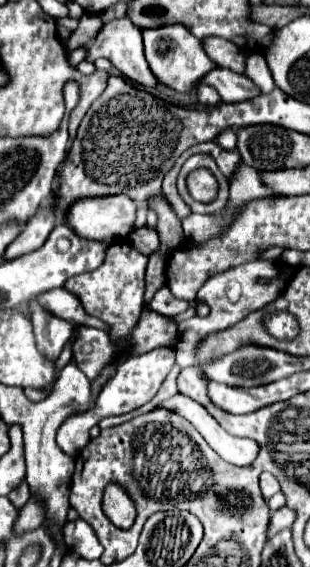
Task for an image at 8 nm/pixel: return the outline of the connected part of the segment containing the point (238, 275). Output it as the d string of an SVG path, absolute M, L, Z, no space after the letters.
M258 259L258 261L250 261L250 263L242 265L240 269L228 269L228 273L220 273L218 277L212 277L210 281L206 281L206 285L198 291L196 301L206 303L210 307L210 315L204 319L196 317L194 323L180 321L178 343L176 343L176 363L180 367L194 365L194 349L202 341L204 335L218 331L218 329L226 329L226 327L238 323L240 319L244 319L250 311L262 309L266 303L274 301L286 285L286 277L278 277L278 275L280 275L280 267L276 263Z

